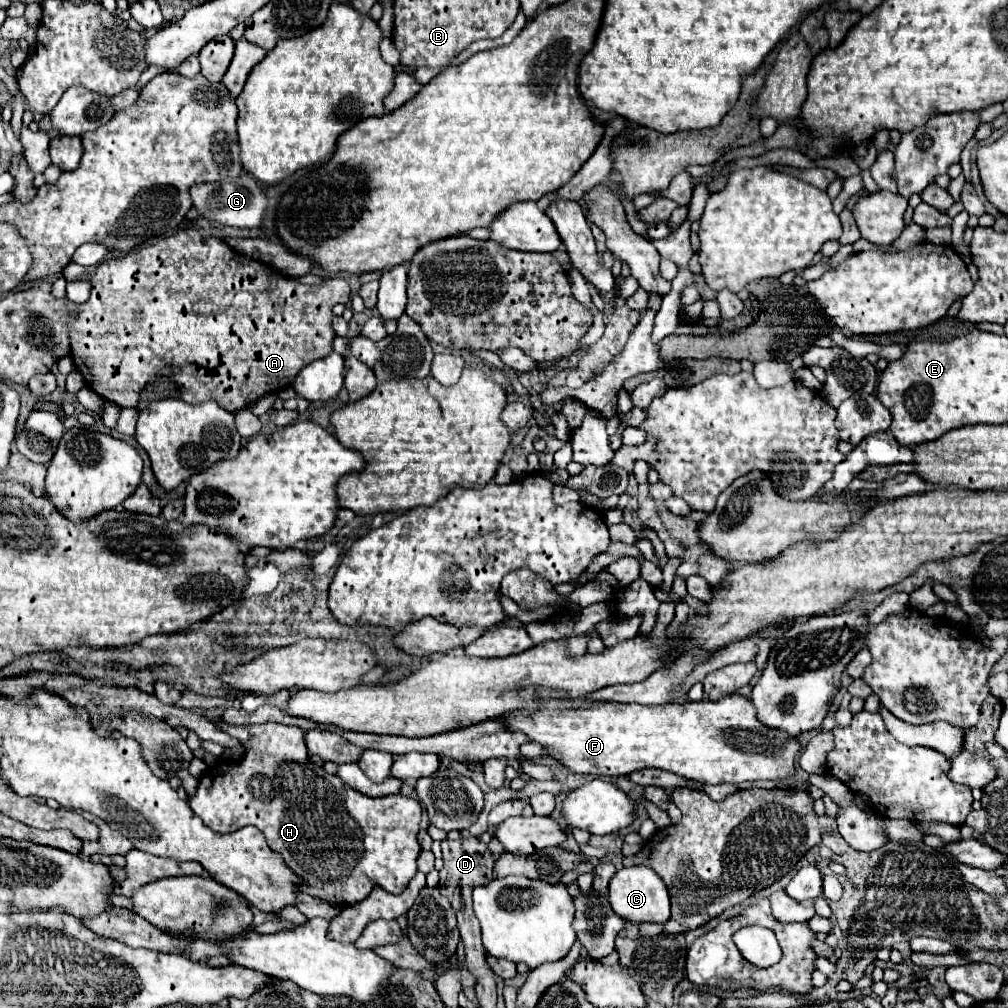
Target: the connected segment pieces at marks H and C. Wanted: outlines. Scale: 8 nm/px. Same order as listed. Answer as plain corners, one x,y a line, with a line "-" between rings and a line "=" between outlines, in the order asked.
221,720
217,722
217,726
221,726
221,730
229,732
231,736
239,738
245,746
245,758
239,762
239,764
219,764
219,766
211,766
199,780
199,788
197,788
197,794
193,798
189,798
189,806
191,810
203,820
205,826
209,826
211,830
215,832
235,832
243,826
257,826
265,838
267,838
267,844
273,852
281,854
287,868
293,870
305,884
301,884
301,890
307,892
309,896
315,896
319,900
325,900
329,904
335,904
335,908
345,908
347,904
357,904
361,900
365,900
373,886
379,884
385,892
389,894
401,894
405,890
405,886
411,882
411,878
417,874
417,856
421,852
419,848
419,842
417,842
417,832
419,832
419,824
421,824
421,804
413,798
407,798
407,796
401,796
401,794
391,794
391,796
383,796
383,798
369,798
369,796
363,796
359,794
357,790
345,786
337,776
331,776
327,774
321,766
315,766
309,762
309,754
307,754
307,746
305,746
305,734
301,728
297,726
285,726
285,724
275,724
275,722
267,722
267,724
253,724
253,726
229,726
229,724
223,724
=
647,866
621,868
609,882
609,902
613,912
617,912
627,922
655,922
665,924
671,916
669,912
669,892
663,880

